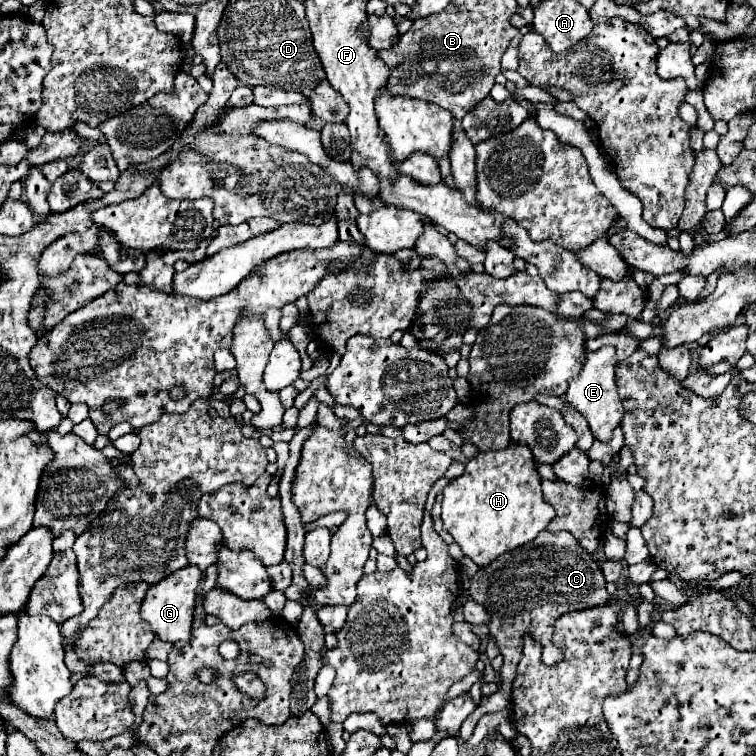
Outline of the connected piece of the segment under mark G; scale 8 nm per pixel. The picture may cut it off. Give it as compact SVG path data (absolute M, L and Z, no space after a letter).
M188 565L184 569L178 569L176 573L170 573L162 581L148 587L146 597L142 601L140 617L152 627L152 631L162 641L188 641L190 639L190 627L194 617L194 603L196 603L196 587L202 579L202 571L196 565Z

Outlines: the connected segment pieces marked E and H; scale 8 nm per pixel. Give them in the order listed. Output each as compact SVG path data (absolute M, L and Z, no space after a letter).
M600 347L598 351L586 351L584 367L582 367L580 375L570 379L568 391L564 395L564 399L586 417L590 431L594 433L594 437L598 441L608 441L614 427L620 425L622 415L624 415L622 401L620 401L618 389L616 389L616 363L618 361L616 361L614 347Z
M512 443L506 449L500 451L480 451L474 455L468 463L464 473L450 481L448 487L444 487L444 499L442 499L442 523L444 529L454 537L454 541L460 545L466 557L470 557L478 567L490 565L498 555L512 551L516 547L522 547L538 537L540 531L546 529L546 525L554 519L556 511L554 507L544 499L540 489L540 475L534 465L532 451L528 445Z

